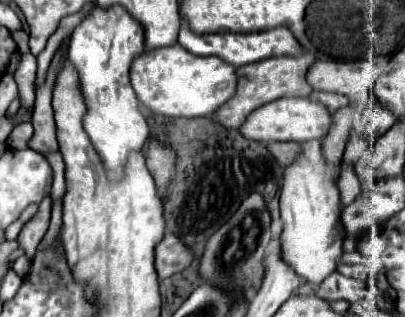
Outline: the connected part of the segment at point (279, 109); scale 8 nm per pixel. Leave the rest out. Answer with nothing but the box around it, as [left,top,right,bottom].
[238,97,332,143]

